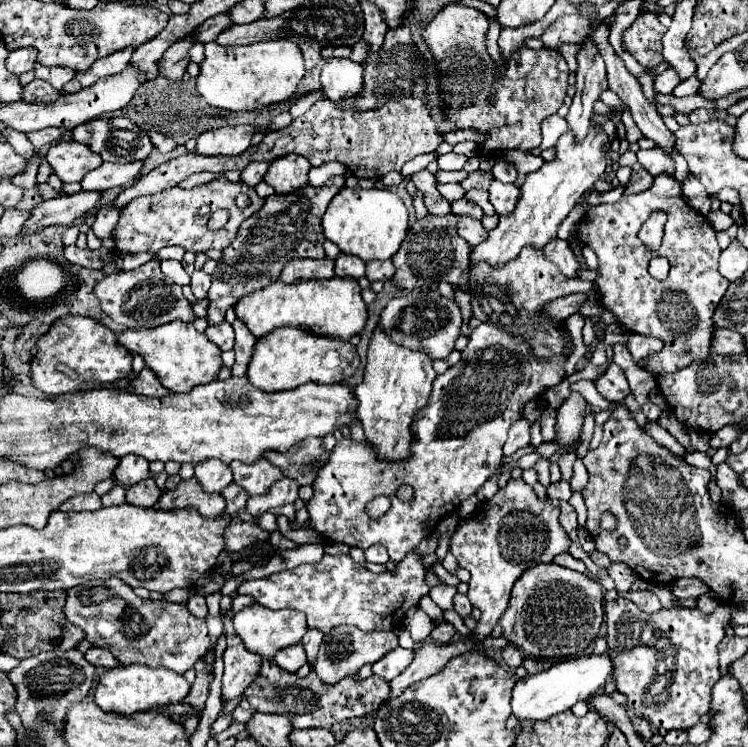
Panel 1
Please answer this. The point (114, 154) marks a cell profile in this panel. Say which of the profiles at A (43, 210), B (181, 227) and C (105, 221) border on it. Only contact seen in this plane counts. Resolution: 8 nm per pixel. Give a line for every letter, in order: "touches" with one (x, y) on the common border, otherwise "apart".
A: apart
B: apart
C: apart

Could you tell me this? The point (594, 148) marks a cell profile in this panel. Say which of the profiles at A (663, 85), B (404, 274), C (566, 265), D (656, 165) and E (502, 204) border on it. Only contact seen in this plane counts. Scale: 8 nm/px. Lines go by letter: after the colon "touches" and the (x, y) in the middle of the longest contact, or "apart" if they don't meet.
A: apart
B: touches (469, 257)
C: touches (549, 241)
D: apart
E: touches (514, 206)

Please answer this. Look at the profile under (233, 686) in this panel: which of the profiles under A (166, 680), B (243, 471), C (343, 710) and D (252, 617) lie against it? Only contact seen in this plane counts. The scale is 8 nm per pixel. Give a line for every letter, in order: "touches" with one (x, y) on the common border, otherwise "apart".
A: apart
B: apart
C: touches (255, 677)
D: touches (252, 651)

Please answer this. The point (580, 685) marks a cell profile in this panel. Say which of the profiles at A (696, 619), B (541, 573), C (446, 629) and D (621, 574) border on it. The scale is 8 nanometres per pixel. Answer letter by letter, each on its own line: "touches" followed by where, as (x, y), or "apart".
A: touches (611, 663)
B: touches (567, 658)
C: apart
D: apart

